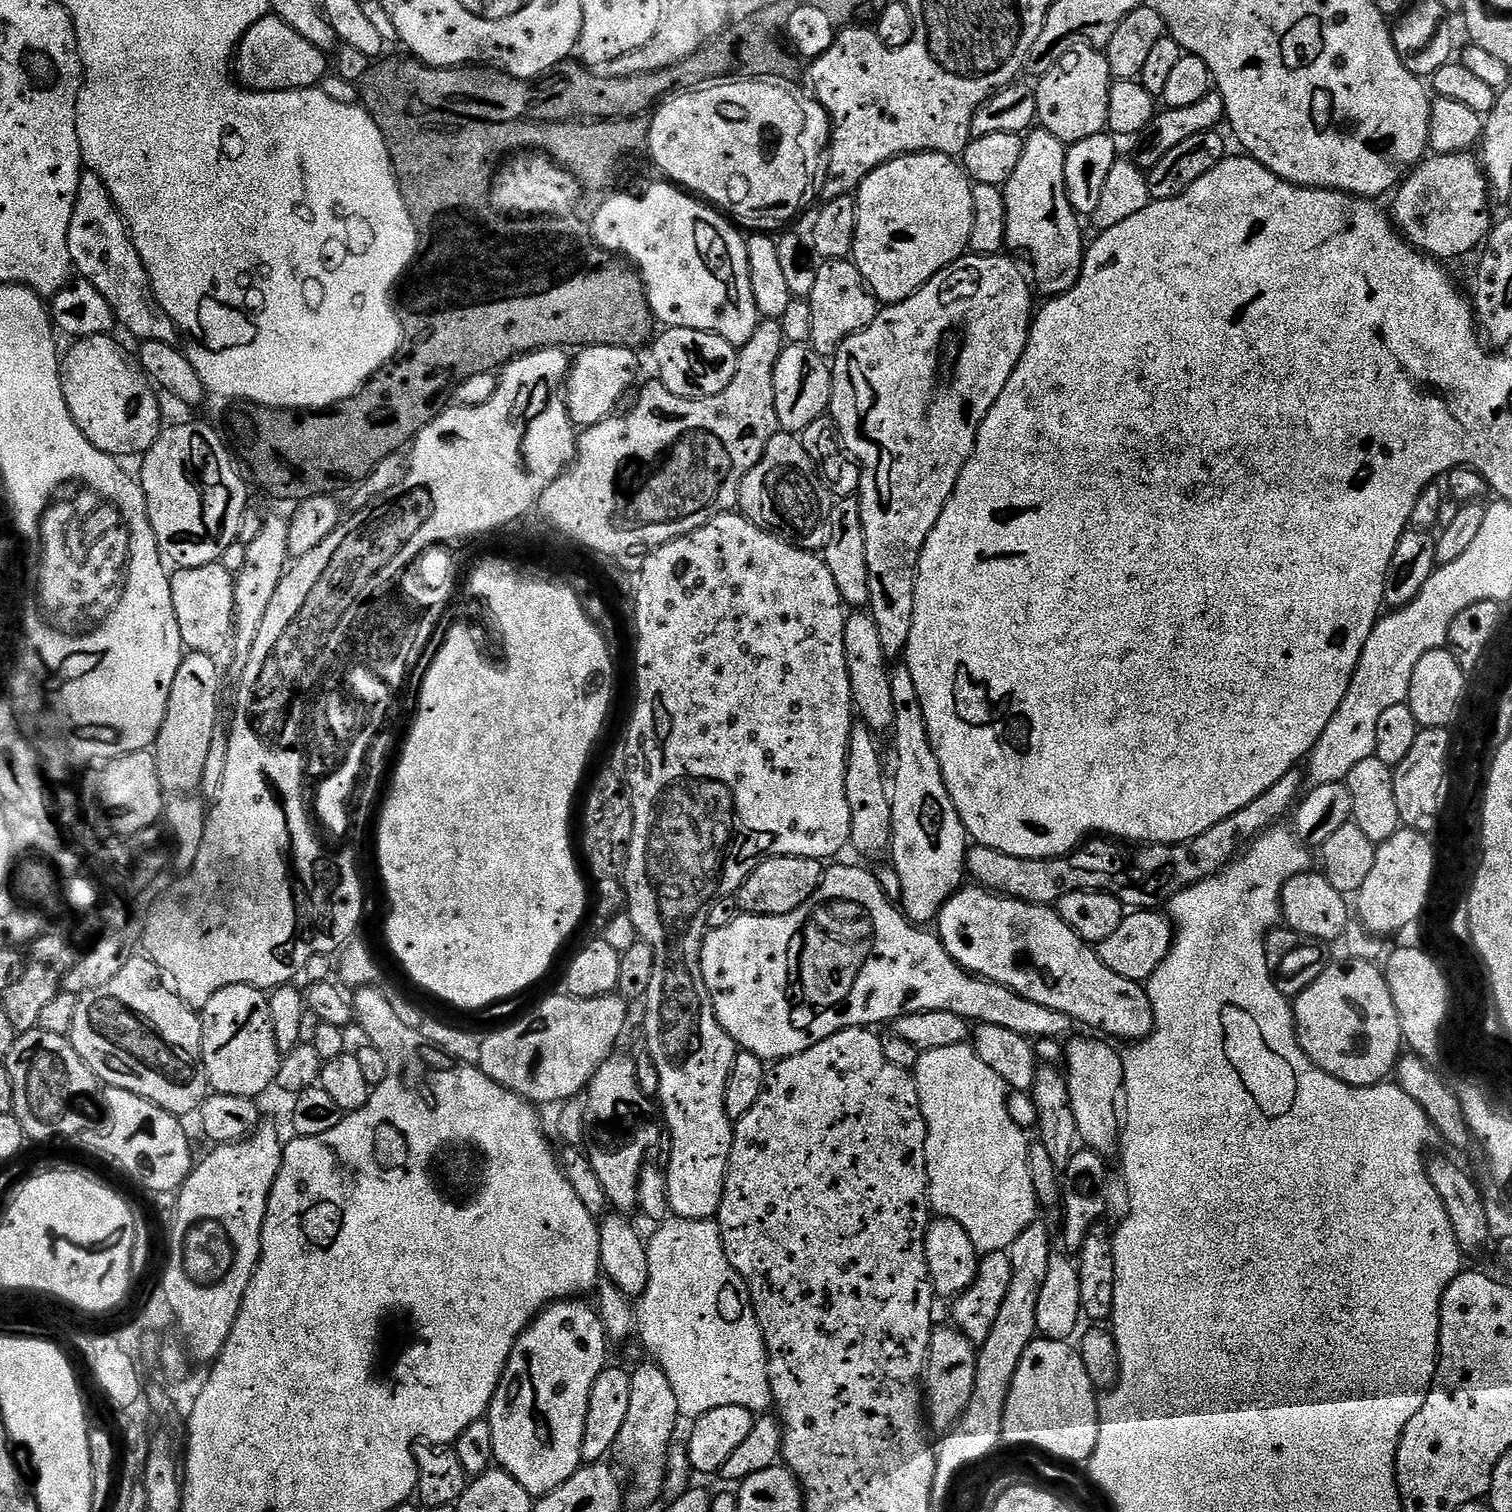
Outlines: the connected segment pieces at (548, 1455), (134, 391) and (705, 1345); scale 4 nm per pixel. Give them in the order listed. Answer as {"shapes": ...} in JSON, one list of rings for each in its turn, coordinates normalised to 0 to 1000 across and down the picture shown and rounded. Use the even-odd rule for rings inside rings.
{"shapes":[[[[379,858],[363,862],[350,875],[349,879],[344,882],[339,891],[335,906],[328,917],[325,929],[323,931],[321,938],[326,952],[326,966],[353,991],[363,989],[385,970],[385,954],[390,919],[393,919],[393,911],[396,911],[403,901],[403,887],[397,869],[391,862],[386,862],[389,861]]],[[[73,222],[60,222],[56,225],[50,225],[45,235],[42,236],[40,245],[40,252],[44,263],[44,269],[54,287],[65,298],[77,303],[90,302],[98,299],[99,295],[106,289],[107,280],[106,280],[106,265],[104,257],[100,251],[95,247],[95,243],[89,237],[87,238],[82,233],[82,230],[78,226],[74,225]]],[[[442,806],[436,810],[437,812],[431,818],[428,818],[429,835],[430,839],[430,848],[427,848],[427,853],[422,858],[420,863],[420,880],[426,888],[426,892],[429,894],[431,901],[439,907],[440,911],[443,911],[443,917],[446,917],[446,925],[448,925],[448,933],[452,938],[459,940],[464,935],[470,933],[475,933],[475,930],[491,930],[498,935],[505,935],[509,933],[511,929],[511,920],[508,911],[508,894],[505,890],[505,883],[503,879],[503,875],[500,871],[500,867],[497,863],[497,859],[495,855],[493,848],[483,837],[480,832],[480,827],[478,821],[476,809],[473,806],[454,807],[454,806]]]]}

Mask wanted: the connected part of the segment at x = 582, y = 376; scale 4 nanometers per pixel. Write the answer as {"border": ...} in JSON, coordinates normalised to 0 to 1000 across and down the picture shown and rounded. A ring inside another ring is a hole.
{"border":[[[393,228],[384,230],[380,233],[377,241],[376,253],[374,255],[374,264],[376,273],[378,275],[378,280],[384,284],[392,283],[408,272],[410,264],[421,256],[421,251],[423,249],[423,238],[420,232],[409,229],[398,229]]]}

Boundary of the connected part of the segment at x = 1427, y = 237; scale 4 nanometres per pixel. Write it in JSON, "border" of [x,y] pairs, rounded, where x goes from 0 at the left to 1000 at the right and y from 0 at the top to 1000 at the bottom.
{"border":[[[973,100],[962,101],[962,102],[956,102],[956,103],[945,103],[944,104],[939,106],[933,114],[931,114],[930,118],[923,125],[922,130],[923,133],[919,137],[919,145],[923,149],[923,153],[934,162],[938,167],[942,167],[942,169],[946,169],[953,173],[958,173],[958,172],[963,172],[965,169],[971,169],[974,166],[976,167],[984,158],[984,154],[988,150],[988,145],[984,140],[981,140],[985,136],[985,128],[984,126],[984,117],[981,115],[981,110],[978,105]]]}

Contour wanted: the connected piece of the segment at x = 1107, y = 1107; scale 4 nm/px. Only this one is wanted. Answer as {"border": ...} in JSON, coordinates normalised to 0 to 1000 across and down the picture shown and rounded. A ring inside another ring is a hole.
{"border":[[[709,688],[706,688],[703,694],[703,706],[705,707],[705,714],[708,721],[708,734],[710,734],[710,742],[713,745],[713,754],[718,760],[728,763],[733,766],[739,761],[742,748],[742,738],[739,735],[739,726],[743,719],[743,700],[739,695],[735,693],[735,690],[728,688]]]}

